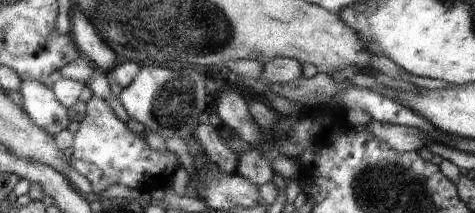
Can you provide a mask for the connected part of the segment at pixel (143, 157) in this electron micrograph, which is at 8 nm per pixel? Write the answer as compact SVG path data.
M92 96L87 102L86 117L73 125L73 140L71 143L71 166L84 175L95 194L108 195L112 187L130 187L136 192L146 194L153 189L165 189L176 179L176 171L184 167L184 159L170 150L156 150L150 147L144 134L136 131L132 123L124 123L120 115L116 115L116 107L111 107L108 100Z

